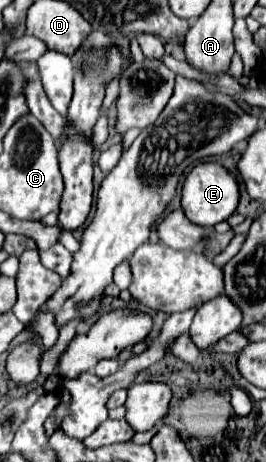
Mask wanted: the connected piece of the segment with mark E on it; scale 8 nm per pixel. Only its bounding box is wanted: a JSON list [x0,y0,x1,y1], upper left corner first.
[181,163,239,227]

